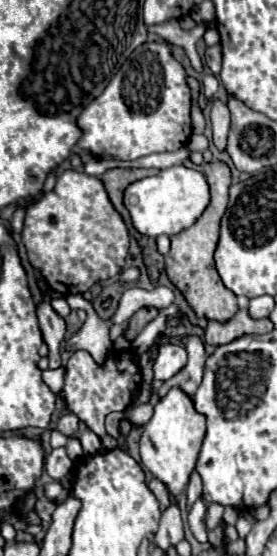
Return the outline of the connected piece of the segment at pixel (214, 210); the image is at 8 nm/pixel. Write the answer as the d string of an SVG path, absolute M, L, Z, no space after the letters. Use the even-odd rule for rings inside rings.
M209 161L203 165L197 165L197 169L205 175L209 189L211 189L211 201L209 207L203 211L201 219L193 223L193 227L177 233L171 237L171 249L165 255L165 271L171 283L183 293L187 303L195 309L197 315L203 315L213 321L229 321L237 313L237 299L235 295L221 283L215 263L213 263L213 251L217 247L219 239L219 221L227 209L227 191L231 185L231 171L223 161Z

